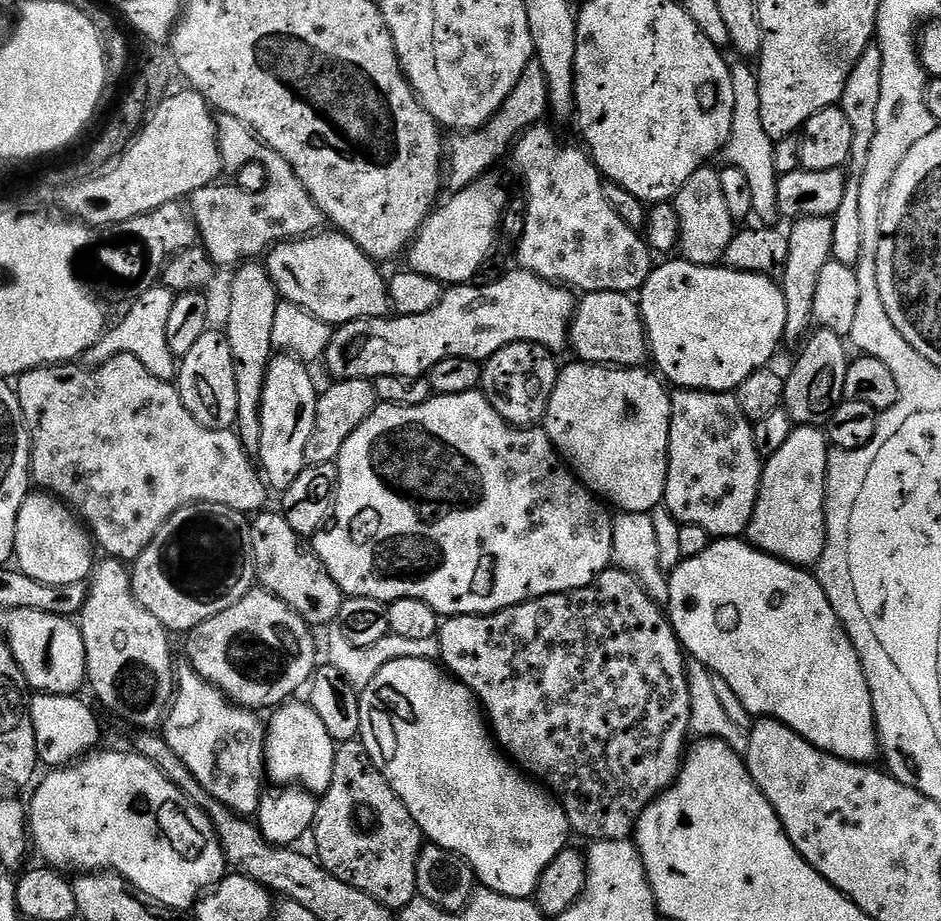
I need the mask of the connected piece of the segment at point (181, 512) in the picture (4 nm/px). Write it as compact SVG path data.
M221 504L180 508L134 561L130 575L138 602L169 633L187 634L214 614L230 610L234 602L242 602L257 583L249 517Z

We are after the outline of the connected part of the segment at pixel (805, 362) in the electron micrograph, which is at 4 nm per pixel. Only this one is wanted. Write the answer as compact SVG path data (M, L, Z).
M817 327L803 341L800 350L800 357L797 358L792 373L787 373L784 381L783 407L790 414L793 425L827 425L834 410L838 410L838 406L845 401L846 370L850 359L845 337L829 328Z

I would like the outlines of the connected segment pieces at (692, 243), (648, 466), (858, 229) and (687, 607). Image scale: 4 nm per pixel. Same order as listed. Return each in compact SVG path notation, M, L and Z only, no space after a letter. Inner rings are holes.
M712 166L699 168L682 186L676 195L675 206L680 223L679 251L692 264L720 264L726 254L726 246L736 236L738 222L730 214L726 206L726 198L722 195L722 178L719 171Z
M575 362L569 368L561 367L556 377L554 394L548 403L548 409L542 421L544 433L550 438L550 442L560 453L561 459L568 465L586 487L591 489L600 499L606 501L611 507L615 506L617 511L630 513L651 513L663 503L666 478L668 477L668 439L670 438L670 418L672 417L672 397L669 389L662 383L659 375L651 371L639 368L618 368L615 366L597 366Z
M873 42L862 54L862 58L858 58L858 66L850 70L850 78L846 78L846 90L842 90L842 98L838 105L850 122L850 130L854 130L854 142L852 143L850 175L846 179L846 194L842 194L842 202L838 206L836 215L831 217L834 226L832 259L853 266L859 265L860 255L864 249L860 179L866 170L870 142L874 142L874 134L878 130L878 98L882 98L882 50Z
M732 538L727 542L709 543L708 549L698 560L681 559L680 565L674 569L668 579L668 604L666 603L666 615L672 623L672 629L680 640L680 647L685 653L690 654L691 659L702 662L713 676L725 679L742 698L742 706L750 710L754 718L767 718L777 720L786 726L790 726L806 742L818 746L823 752L834 754L843 760L849 760L855 764L868 764L877 759L880 750L880 739L876 733L876 719L874 718L874 702L870 698L870 686L866 682L866 674L862 670L862 662L858 658L858 650L850 642L838 614L834 614L834 606L830 606L830 598L826 598L826 590L822 590L820 581L816 579L811 571L803 567L796 567L786 561L765 552L740 538Z

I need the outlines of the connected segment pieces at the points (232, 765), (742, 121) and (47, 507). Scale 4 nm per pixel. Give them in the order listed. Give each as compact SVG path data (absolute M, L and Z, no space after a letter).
M184 662L176 669L176 695L172 697L172 707L162 725L162 738L182 758L186 769L197 778L210 792L214 799L222 802L233 812L248 818L255 813L260 805L260 797L266 788L266 769L264 766L264 742L266 739L266 724L259 720L255 711L241 708L232 703L224 693L219 692L210 682L202 679Z
M738 63L740 64L734 64L731 67L731 82L734 89L734 117L731 122L730 138L724 147L725 163L742 170L746 174L751 190L753 190L752 211L755 217L759 217L761 223L772 224L779 217L777 182L780 175L774 166L775 141L771 140L762 127L761 99L758 97L759 75L753 67L751 69L746 65L749 63Z
M43 490L33 491L24 499L22 510L18 510L14 553L19 571L47 584L87 581L94 567L92 548L94 552L94 541L87 527L64 501Z

